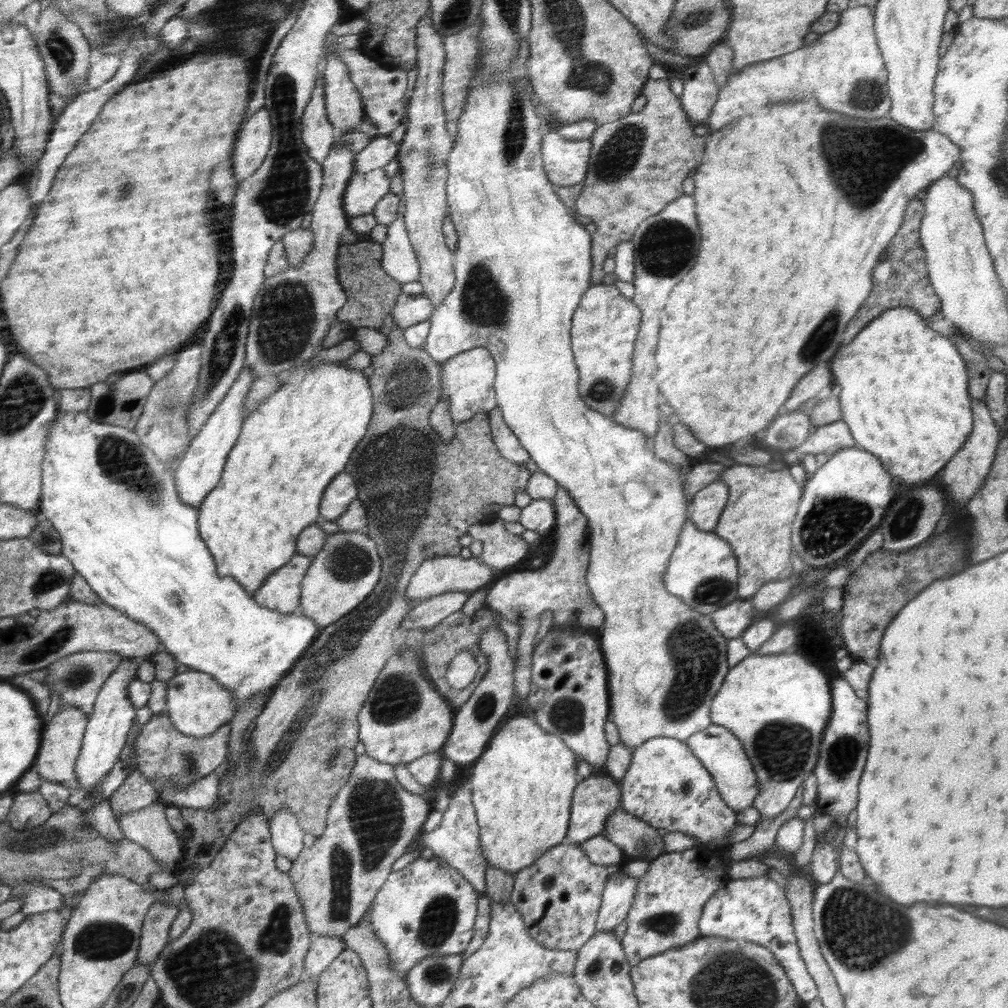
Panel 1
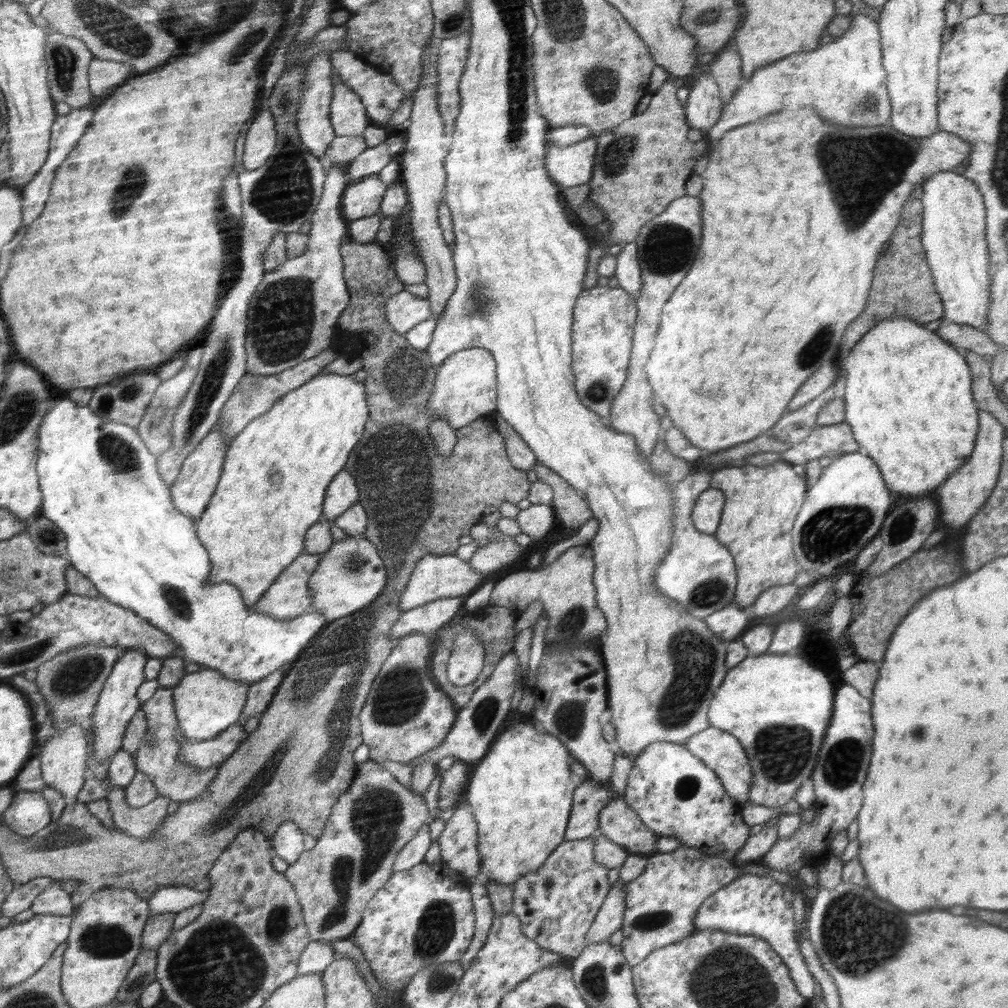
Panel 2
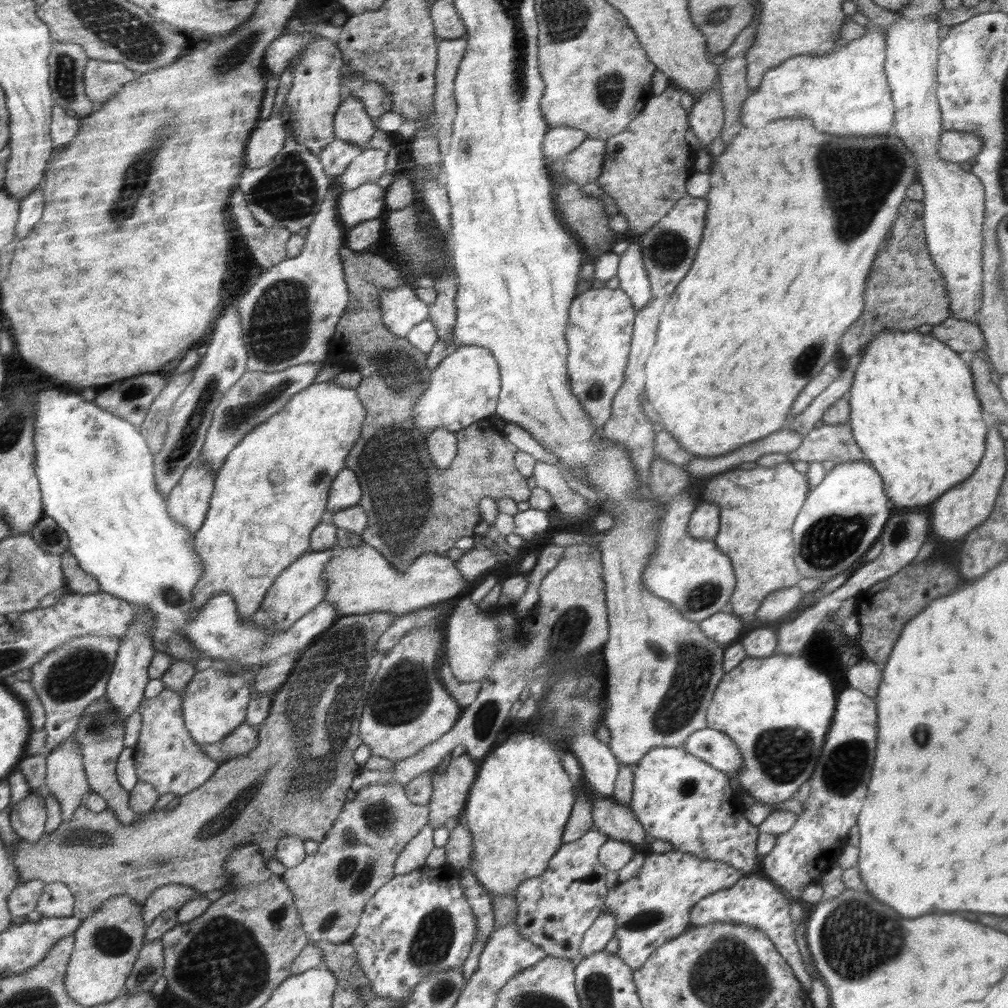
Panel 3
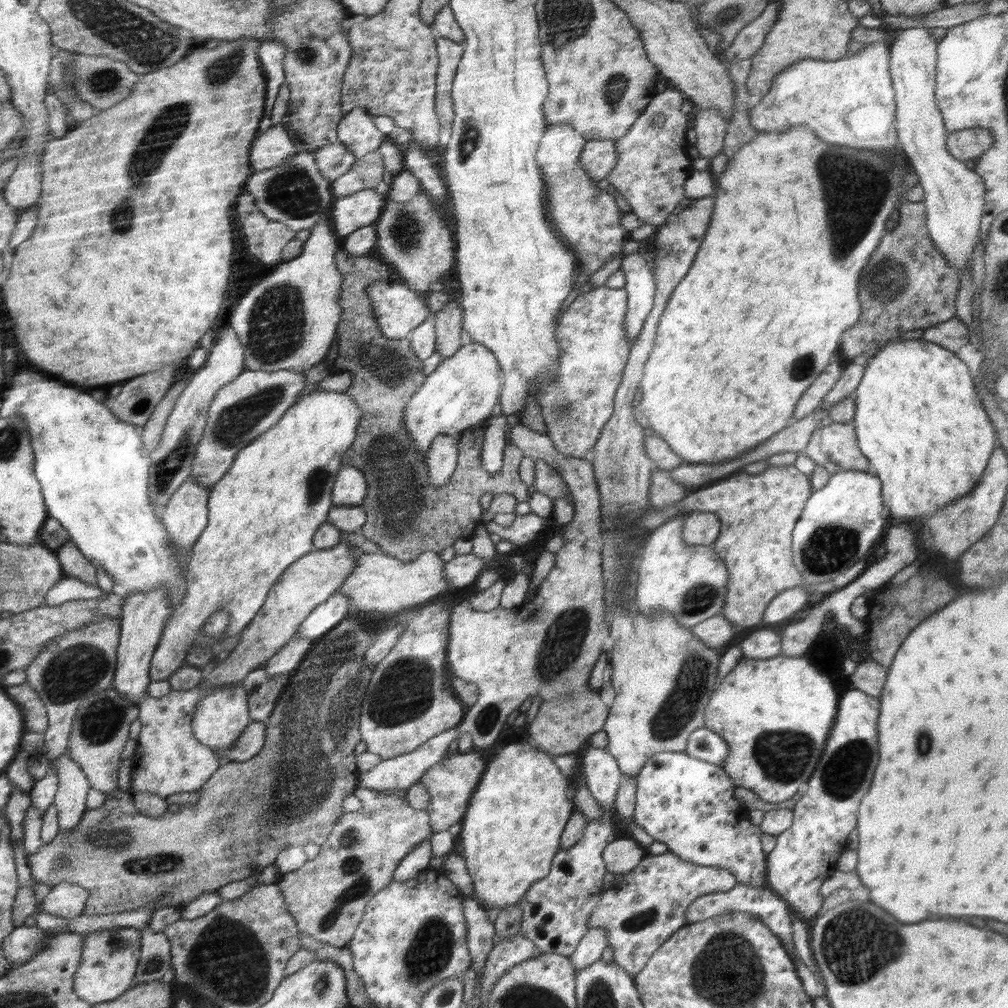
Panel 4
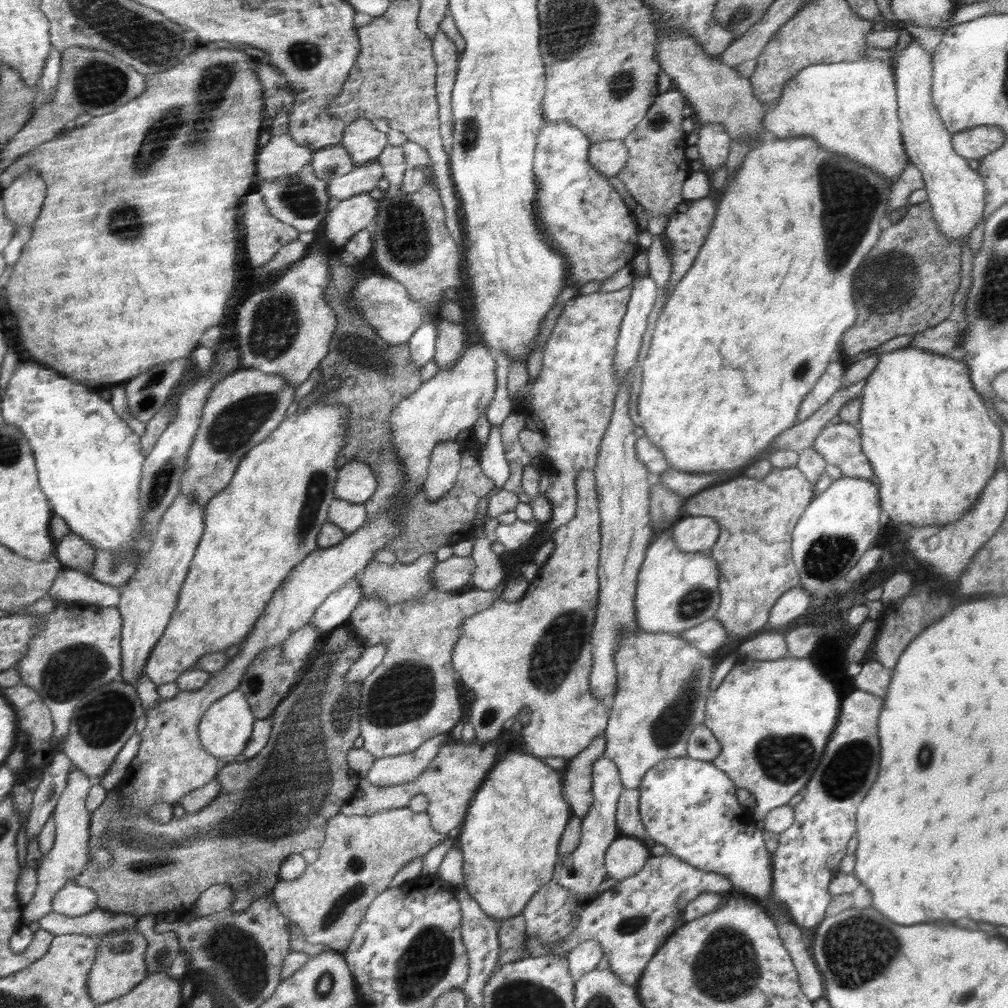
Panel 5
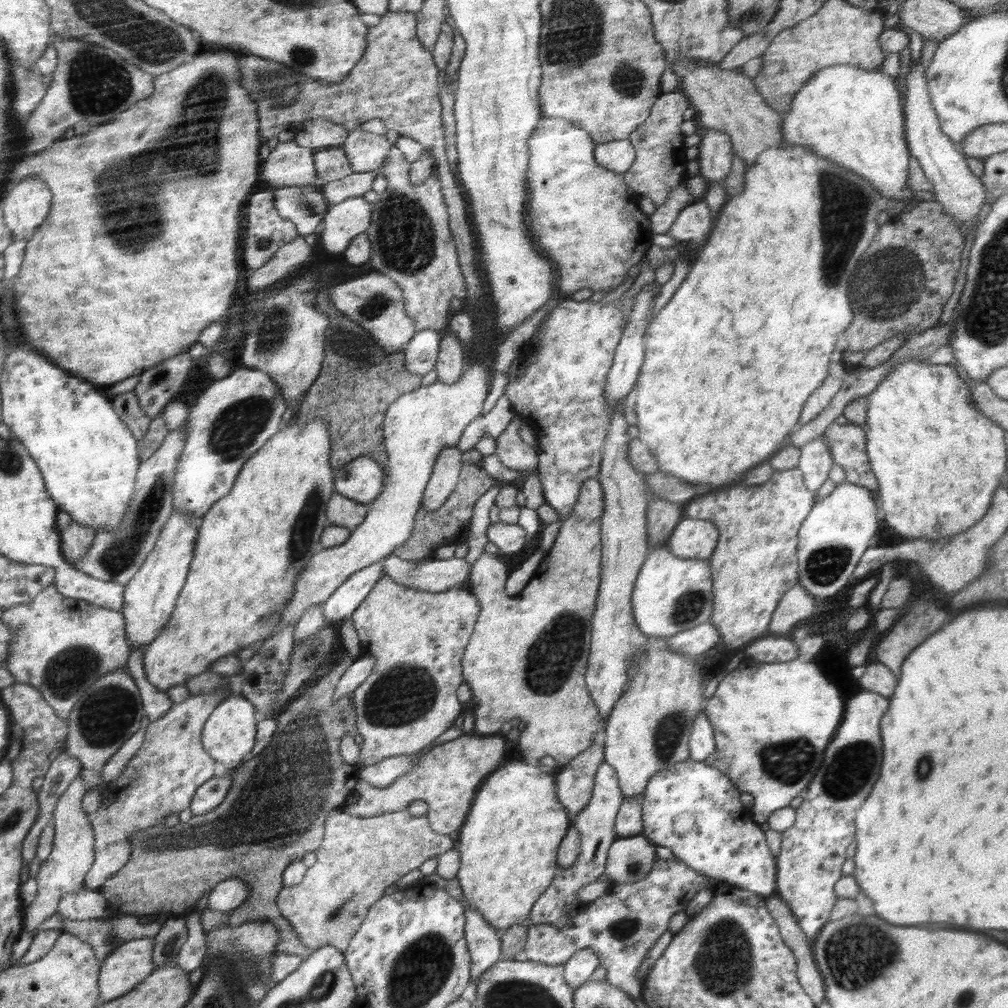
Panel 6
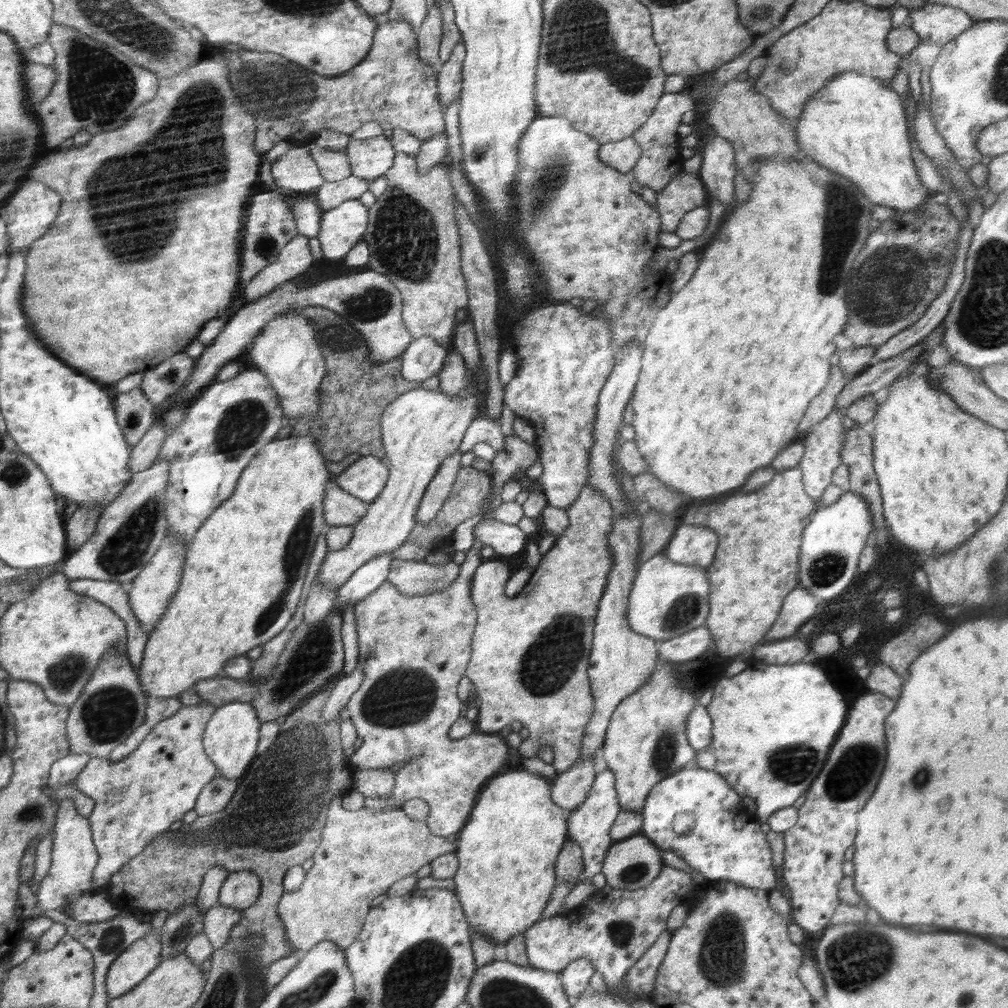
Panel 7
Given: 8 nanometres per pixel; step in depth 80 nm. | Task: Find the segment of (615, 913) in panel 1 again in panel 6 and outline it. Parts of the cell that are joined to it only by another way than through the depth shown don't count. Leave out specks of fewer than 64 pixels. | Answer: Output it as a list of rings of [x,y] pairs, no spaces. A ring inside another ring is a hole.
[[[582,948],[576,952],[566,964],[564,964],[564,980],[572,988],[572,992],[578,990],[584,982],[591,979],[594,970],[598,968],[598,956],[596,951],[590,948]]]

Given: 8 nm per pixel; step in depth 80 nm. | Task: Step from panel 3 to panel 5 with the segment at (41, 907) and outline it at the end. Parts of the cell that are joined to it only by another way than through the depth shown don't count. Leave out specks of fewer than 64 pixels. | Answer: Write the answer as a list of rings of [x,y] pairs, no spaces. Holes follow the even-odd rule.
[[[70,882],[55,894],[52,905],[54,912],[71,917],[83,917],[98,909],[98,895],[91,887]]]

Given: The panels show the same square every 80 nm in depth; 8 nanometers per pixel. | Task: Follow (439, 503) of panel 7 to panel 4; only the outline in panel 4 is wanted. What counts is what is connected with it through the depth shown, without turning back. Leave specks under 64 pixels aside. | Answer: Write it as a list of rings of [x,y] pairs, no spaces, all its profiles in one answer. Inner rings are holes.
[[[439,434],[426,452],[426,476],[432,488],[442,488],[455,474],[459,453],[459,438],[456,435]]]

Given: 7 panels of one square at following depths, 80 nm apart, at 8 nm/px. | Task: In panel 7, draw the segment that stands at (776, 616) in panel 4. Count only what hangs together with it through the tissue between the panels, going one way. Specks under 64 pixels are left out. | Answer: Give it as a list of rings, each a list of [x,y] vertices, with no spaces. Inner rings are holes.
[[[800,584],[785,597],[776,620],[768,629],[761,643],[792,637],[792,634],[816,612],[820,602]]]

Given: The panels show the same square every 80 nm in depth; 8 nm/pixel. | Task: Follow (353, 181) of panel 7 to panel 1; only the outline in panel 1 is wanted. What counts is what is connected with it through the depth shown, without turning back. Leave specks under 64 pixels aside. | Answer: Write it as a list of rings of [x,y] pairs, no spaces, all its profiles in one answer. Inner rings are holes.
[[[390,136],[374,137],[361,152],[356,153],[356,172],[367,173],[397,158],[399,145]]]

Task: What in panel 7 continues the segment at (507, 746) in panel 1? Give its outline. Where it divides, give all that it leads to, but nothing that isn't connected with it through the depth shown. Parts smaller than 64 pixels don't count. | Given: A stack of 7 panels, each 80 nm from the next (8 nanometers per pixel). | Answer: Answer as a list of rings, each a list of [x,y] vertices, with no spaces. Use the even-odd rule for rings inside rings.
[[[516,766],[512,770],[505,770],[504,774],[499,774],[498,777],[492,778],[488,782],[488,786],[484,787],[483,792],[480,793],[478,804],[475,805],[471,820],[464,826],[463,833],[459,836],[456,842],[458,849],[455,851],[459,865],[456,874],[453,876],[456,884],[456,896],[461,902],[462,908],[465,912],[469,926],[472,926],[473,931],[478,931],[483,934],[487,939],[494,941],[496,946],[499,944],[506,945],[512,937],[524,934],[532,925],[538,924],[546,910],[546,904],[552,898],[552,890],[554,890],[557,882],[558,875],[555,873],[555,866],[558,864],[558,856],[563,848],[564,842],[567,841],[567,817],[570,811],[558,806],[554,799],[551,797],[551,785],[547,778],[530,772],[524,767]]]

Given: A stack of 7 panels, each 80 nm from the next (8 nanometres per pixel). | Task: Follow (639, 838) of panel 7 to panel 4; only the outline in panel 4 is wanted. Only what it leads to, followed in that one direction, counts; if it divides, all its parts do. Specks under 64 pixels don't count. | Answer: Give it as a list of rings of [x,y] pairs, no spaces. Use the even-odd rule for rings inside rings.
[[[632,837],[619,838],[604,848],[602,858],[607,872],[622,875],[630,872],[644,858],[644,854],[642,846]]]

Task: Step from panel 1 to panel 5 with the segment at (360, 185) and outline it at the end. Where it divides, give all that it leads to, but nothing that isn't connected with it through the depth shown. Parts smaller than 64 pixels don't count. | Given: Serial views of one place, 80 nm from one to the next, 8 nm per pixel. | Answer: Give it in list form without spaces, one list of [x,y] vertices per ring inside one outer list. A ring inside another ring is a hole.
[[[360,193],[350,198],[336,200],[327,214],[324,230],[326,238],[337,251],[364,230],[378,216],[378,199],[374,199],[370,193]]]

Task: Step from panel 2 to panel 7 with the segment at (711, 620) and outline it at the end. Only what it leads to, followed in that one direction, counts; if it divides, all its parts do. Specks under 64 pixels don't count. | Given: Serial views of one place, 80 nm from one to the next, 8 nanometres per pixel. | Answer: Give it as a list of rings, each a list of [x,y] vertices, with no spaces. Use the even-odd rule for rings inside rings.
[[[704,624],[676,638],[659,642],[660,660],[671,663],[689,661],[700,656],[706,649],[713,646],[713,638]]]

